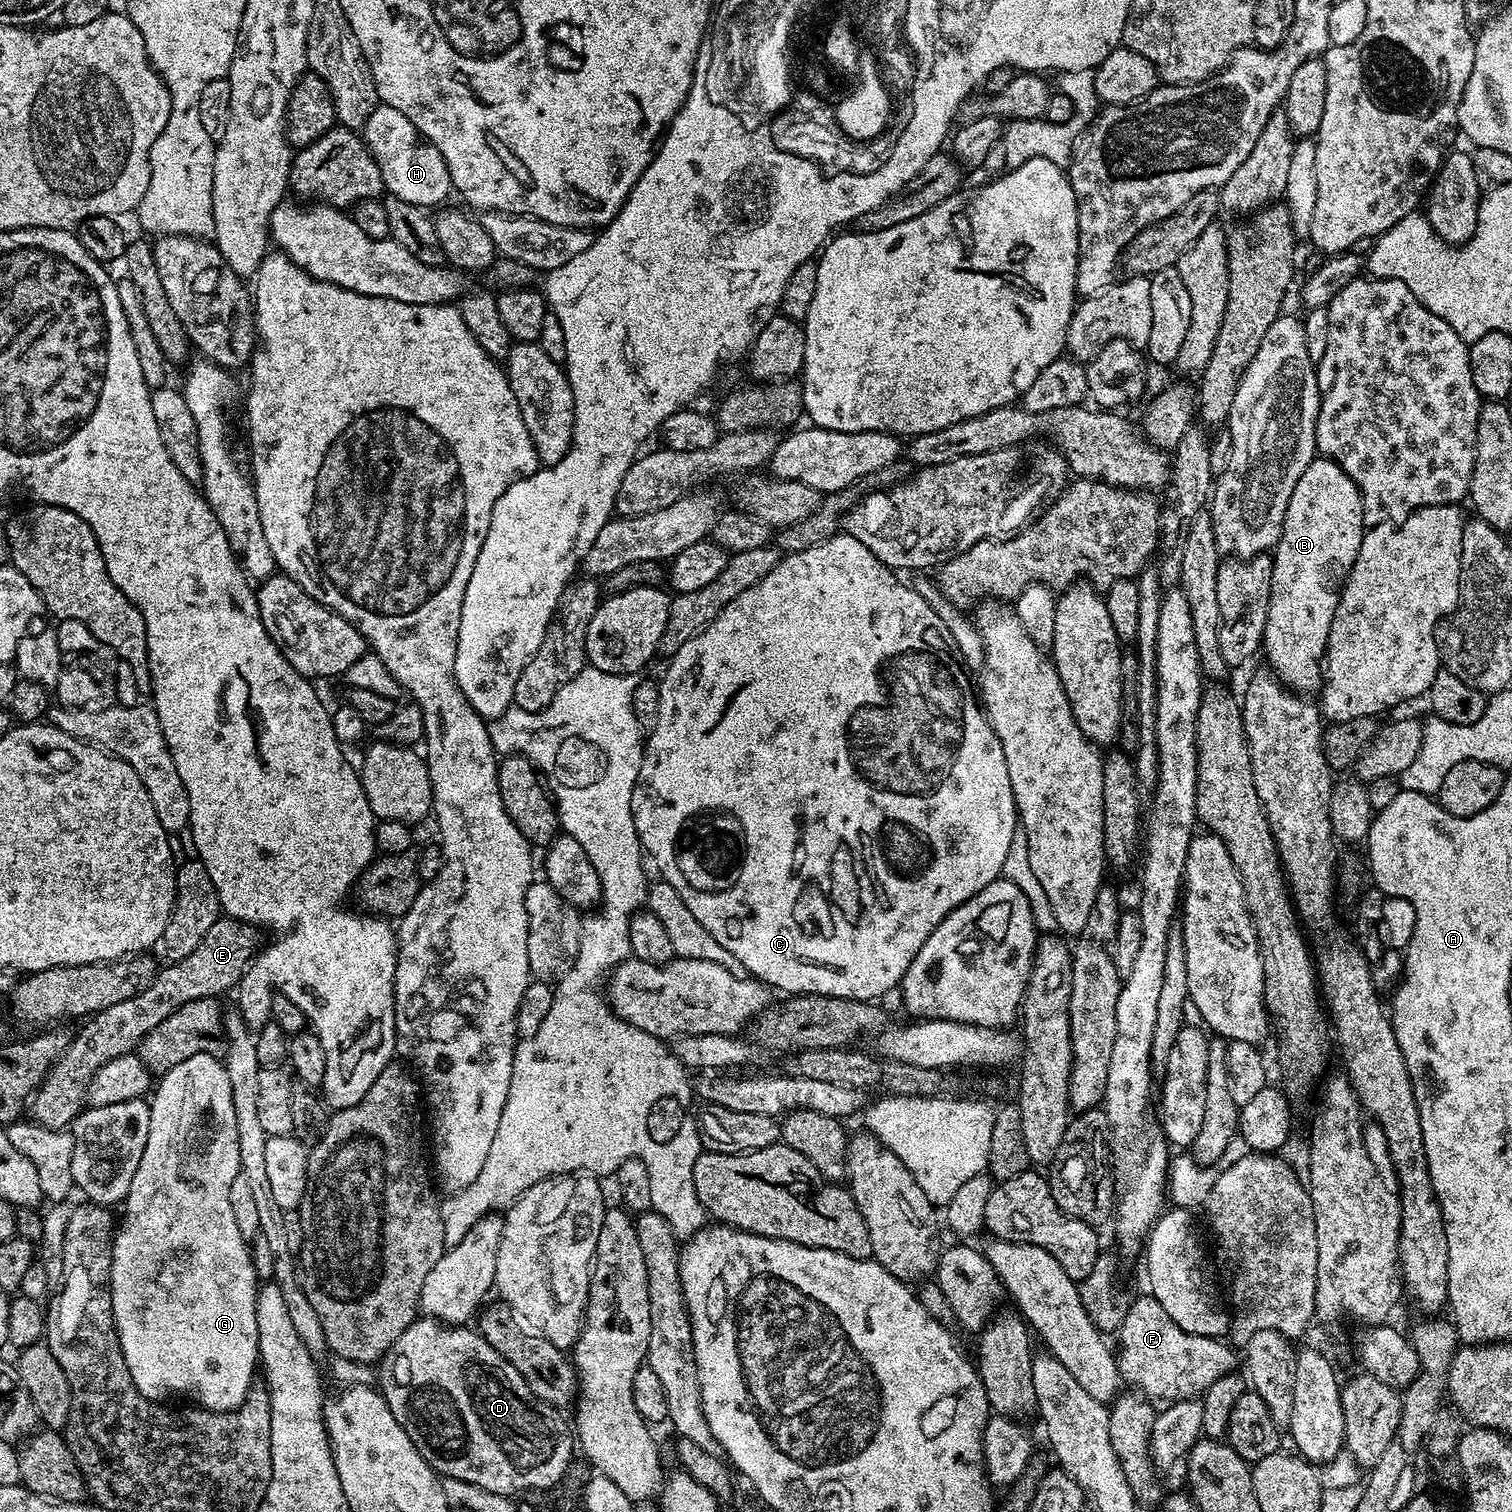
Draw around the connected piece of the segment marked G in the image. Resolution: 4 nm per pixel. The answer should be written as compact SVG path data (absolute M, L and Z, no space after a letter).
M194 1054L186 1062L178 1062L174 1070L163 1073L150 1096L150 1132L146 1148L138 1168L131 1179L127 1196L122 1201L124 1221L119 1221L112 1238L112 1273L108 1286L112 1289L112 1317L116 1323L116 1336L120 1339L120 1349L126 1358L130 1378L136 1389L153 1402L168 1402L171 1396L189 1396L193 1405L209 1408L212 1412L232 1412L248 1396L254 1386L252 1380L258 1376L259 1330L255 1317L258 1291L256 1268L252 1264L250 1244L239 1233L234 1220L234 1209L230 1204L230 1188L240 1170L238 1150L238 1118L234 1116L234 1094L230 1088L230 1077L224 1069L223 1059L210 1054Z

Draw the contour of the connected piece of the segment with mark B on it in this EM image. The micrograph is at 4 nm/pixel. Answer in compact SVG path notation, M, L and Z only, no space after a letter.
M1314 458L1310 466L1298 478L1294 494L1290 494L1290 506L1286 506L1286 518L1280 541L1272 556L1272 589L1270 610L1266 614L1266 630L1262 656L1268 659L1267 667L1286 688L1297 694L1312 694L1321 687L1324 652L1328 649L1330 622L1334 622L1334 610L1338 606L1344 577L1358 558L1362 538L1366 531L1364 507L1358 486L1332 460Z

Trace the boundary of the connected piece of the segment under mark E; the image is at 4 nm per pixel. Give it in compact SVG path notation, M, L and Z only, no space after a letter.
M221 915L214 926L206 930L206 938L202 938L202 942L198 942L186 958L172 960L169 968L161 967L146 990L85 1019L81 1023L84 1025L80 1033L69 1039L68 1049L57 1058L36 1089L30 1101L31 1119L47 1128L67 1129L75 1117L85 1110L88 1083L102 1065L119 1056L135 1053L144 1036L150 1034L158 1022L166 1022L174 1010L186 1006L186 1002L207 996L220 998L223 992L231 988L233 991L239 985L241 976L248 971L250 961L262 944L256 932L259 932L257 925Z

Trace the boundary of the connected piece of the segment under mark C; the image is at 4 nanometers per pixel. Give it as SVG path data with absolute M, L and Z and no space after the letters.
M837 534L814 546L810 550L790 552L781 555L778 566L762 578L750 590L742 590L734 602L713 618L702 631L697 632L685 642L682 647L667 661L668 669L664 672L664 680L659 681L660 701L658 702L658 722L650 729L646 736L642 766L638 770L636 785L632 791L632 817L634 830L640 839L640 847L646 853L647 859L656 863L660 871L659 879L663 883L674 886L682 902L690 909L690 914L702 922L706 930L710 930L710 938L715 938L718 946L730 950L738 962L742 962L745 973L755 978L761 984L768 985L769 989L781 988L784 994L807 994L810 996L833 996L834 998L850 998L851 1000L866 1000L876 1002L886 994L891 987L899 985L904 979L910 962L922 950L926 938L941 924L948 915L962 902L974 898L978 890L990 886L990 882L1001 879L1006 862L1006 854L1010 851L1010 842L1014 842L1014 834L1018 830L1016 803L1010 786L1010 774L1006 774L1006 754L1002 754L1002 742L998 734L994 734L985 709L974 691L974 684L968 681L964 673L965 665L958 659L954 637L947 629L945 622L938 618L938 614L922 597L917 594L913 585L899 580L897 573L887 568L858 538L847 534Z

